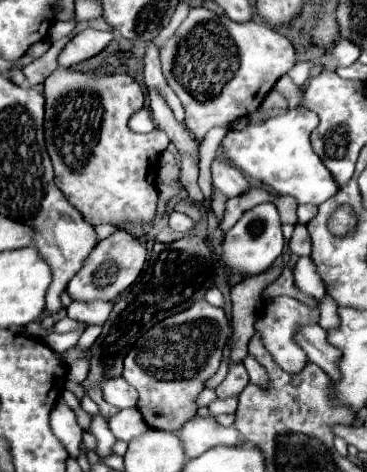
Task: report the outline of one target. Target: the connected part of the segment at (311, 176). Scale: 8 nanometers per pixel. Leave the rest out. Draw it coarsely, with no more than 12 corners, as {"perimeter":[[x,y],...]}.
{"perimeter":[[289,108],[231,130],[245,174],[319,206],[339,184],[313,152],[319,116]]}

